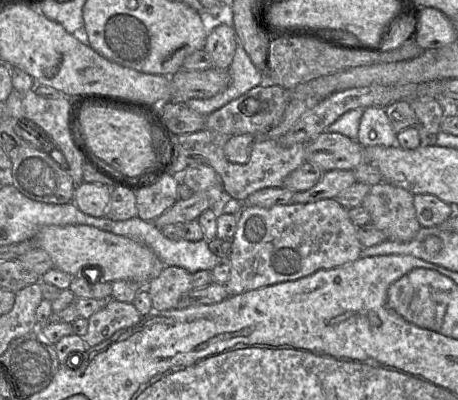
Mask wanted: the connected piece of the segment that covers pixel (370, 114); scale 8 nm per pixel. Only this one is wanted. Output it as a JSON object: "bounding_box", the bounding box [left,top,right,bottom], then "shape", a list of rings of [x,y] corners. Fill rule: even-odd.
{"bounding_box":[356,106,397,148],"shape":[[[371,106],[364,109],[356,142],[363,148],[397,145],[397,133],[395,133],[384,107]]]}

